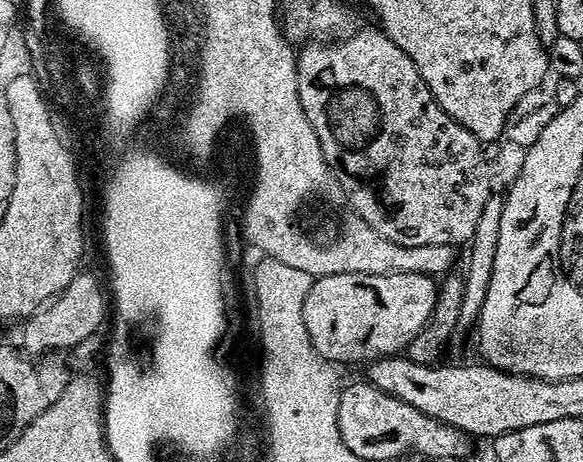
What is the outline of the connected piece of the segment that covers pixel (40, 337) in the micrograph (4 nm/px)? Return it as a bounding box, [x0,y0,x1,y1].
[19,274,109,353]

